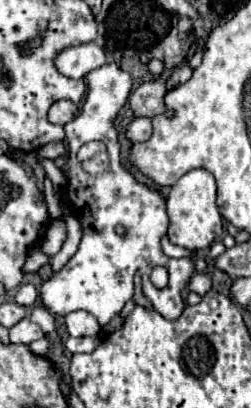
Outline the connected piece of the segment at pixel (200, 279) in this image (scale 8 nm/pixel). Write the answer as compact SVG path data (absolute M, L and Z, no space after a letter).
M195 272L193 278L191 278L191 284L189 284L189 290L191 290L191 292L197 292L197 294L203 296L205 292L211 290L211 278L209 278L207 274L199 274L199 272Z

